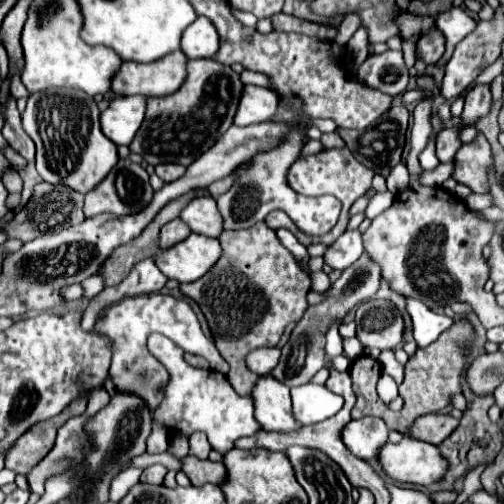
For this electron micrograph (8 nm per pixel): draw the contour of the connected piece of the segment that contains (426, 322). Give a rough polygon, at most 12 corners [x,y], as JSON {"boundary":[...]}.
{"boundary":[[406,297],[418,347],[434,343],[452,325],[450,317]]}

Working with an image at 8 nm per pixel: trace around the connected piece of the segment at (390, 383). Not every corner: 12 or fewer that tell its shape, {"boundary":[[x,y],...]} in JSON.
{"boundary":[[390,375],[378,381],[378,395],[390,403],[398,395],[398,385]]}

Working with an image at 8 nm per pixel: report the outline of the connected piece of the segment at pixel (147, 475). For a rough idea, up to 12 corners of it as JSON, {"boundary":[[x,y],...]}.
{"boundary":[[152,465],[142,471],[140,481],[160,485],[168,469]]}

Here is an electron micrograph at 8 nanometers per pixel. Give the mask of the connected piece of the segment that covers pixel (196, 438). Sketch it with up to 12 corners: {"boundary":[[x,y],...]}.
{"boundary":[[204,433],[190,435],[190,453],[208,459],[210,443]]}

